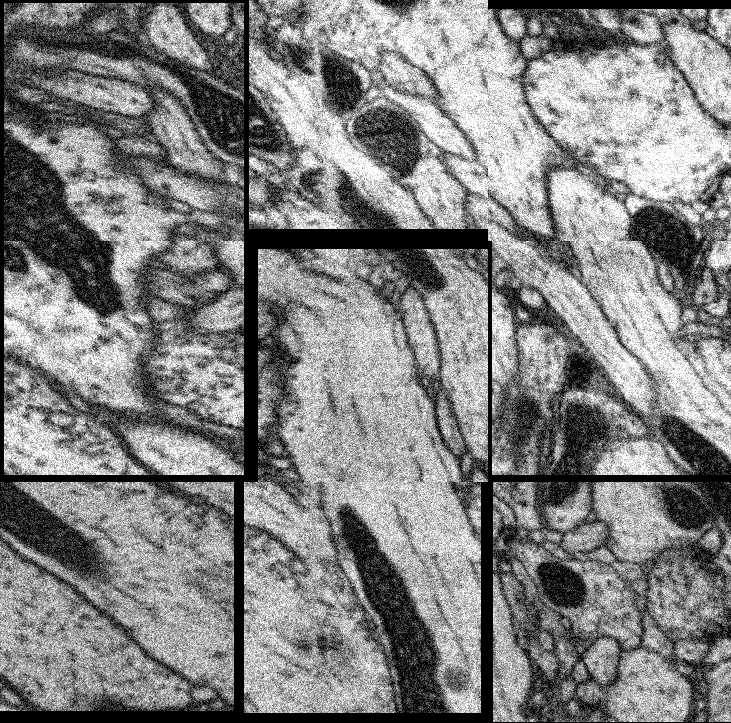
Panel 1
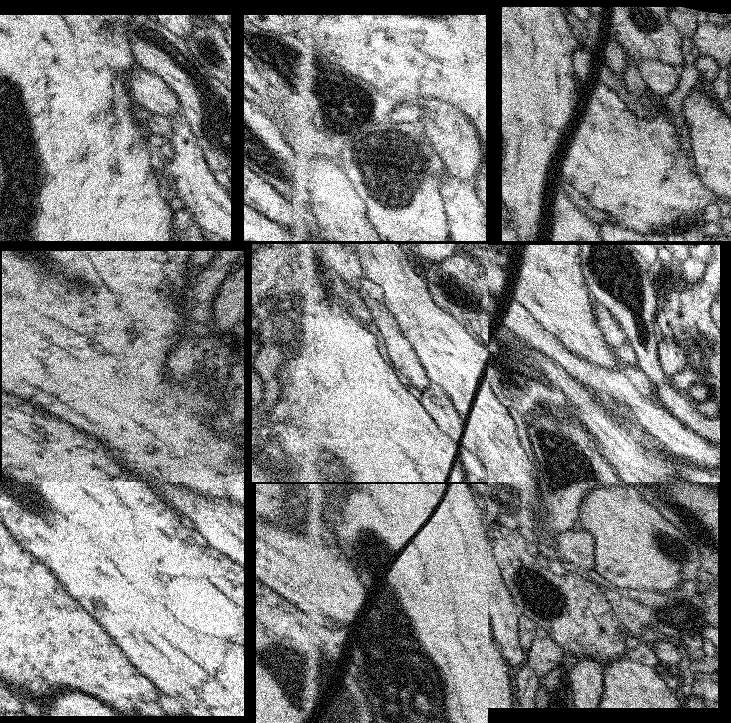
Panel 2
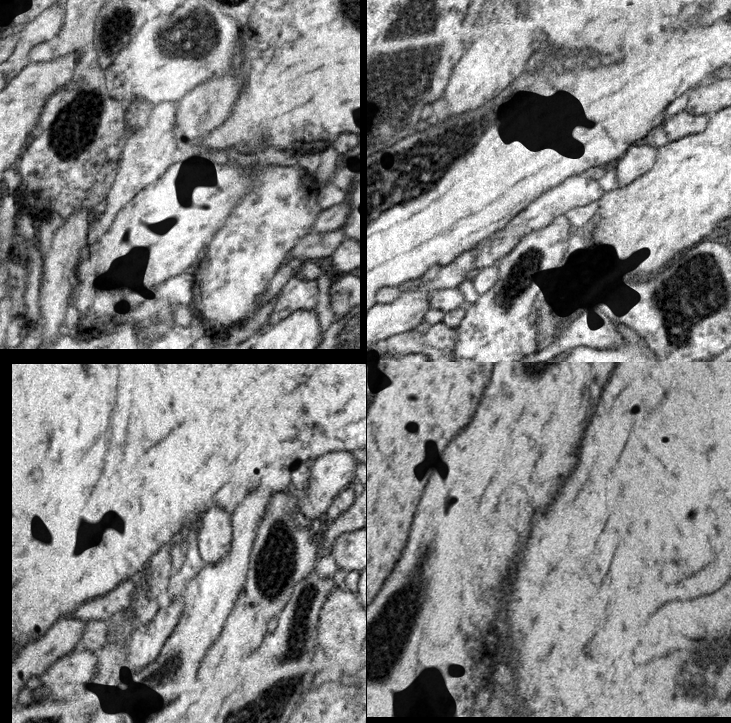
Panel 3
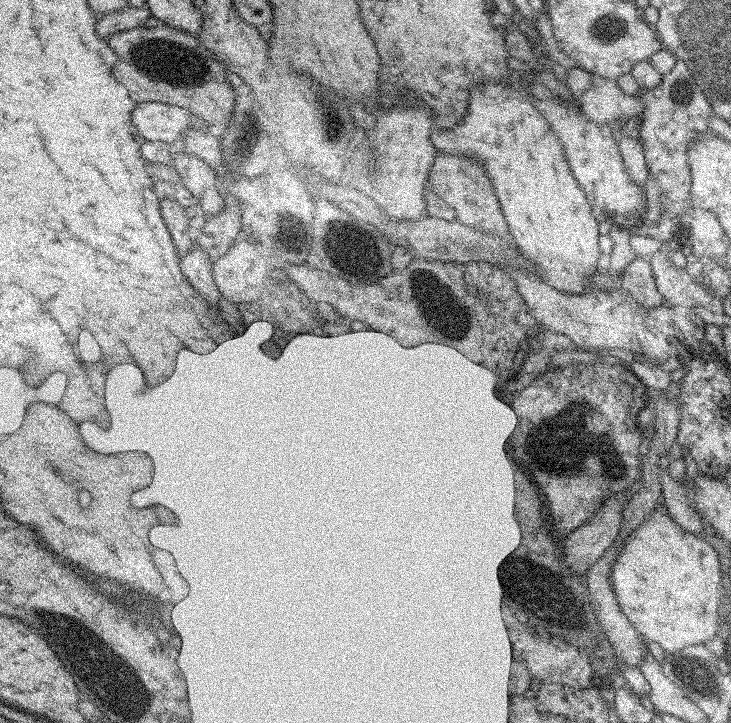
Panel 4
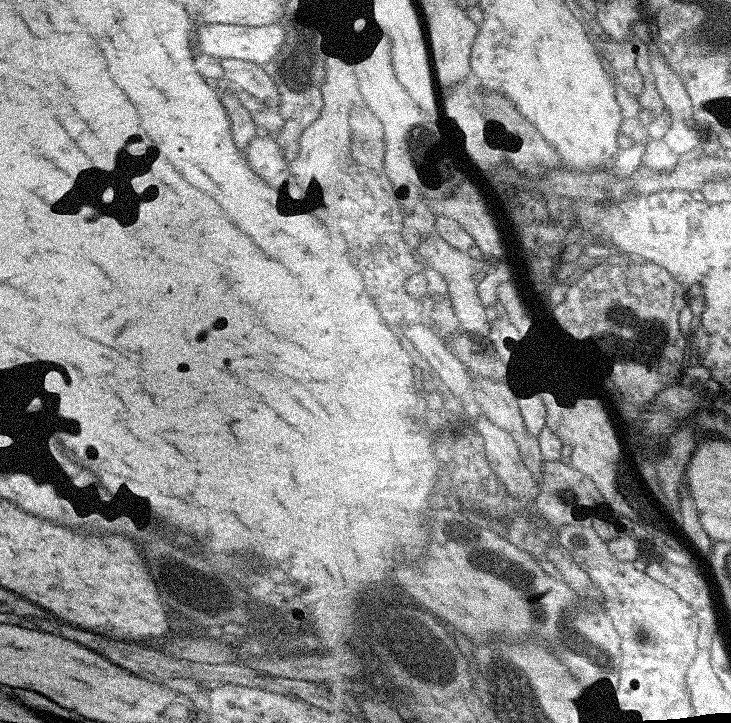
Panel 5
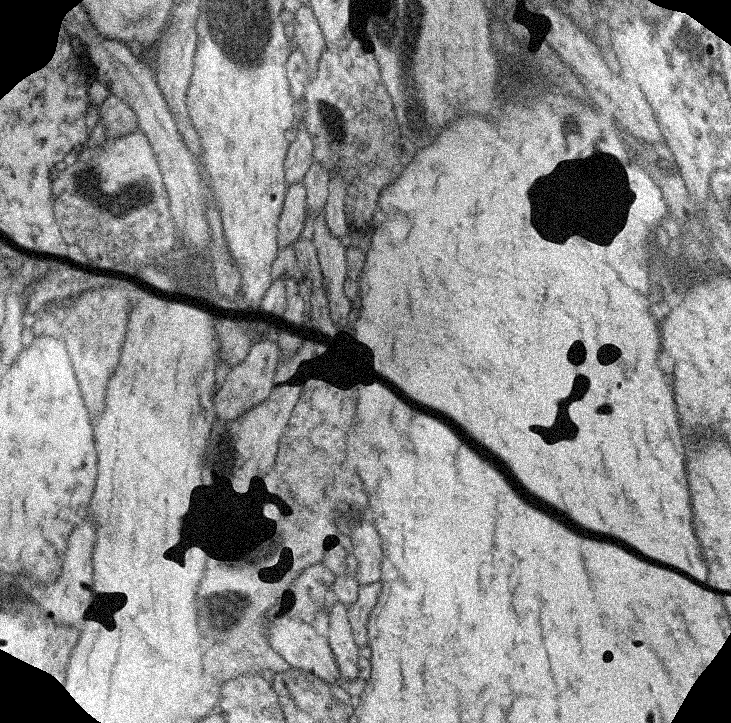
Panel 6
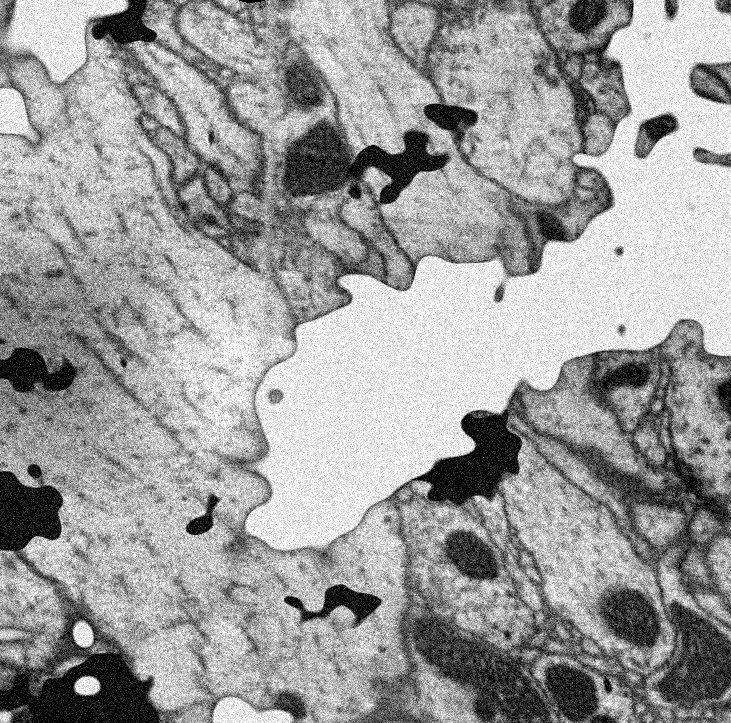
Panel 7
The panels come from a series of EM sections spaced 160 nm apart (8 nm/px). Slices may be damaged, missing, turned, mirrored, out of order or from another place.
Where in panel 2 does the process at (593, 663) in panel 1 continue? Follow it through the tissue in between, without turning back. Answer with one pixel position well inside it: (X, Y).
(588, 676)

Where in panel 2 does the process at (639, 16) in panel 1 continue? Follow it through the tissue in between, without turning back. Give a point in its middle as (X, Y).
(661, 77)

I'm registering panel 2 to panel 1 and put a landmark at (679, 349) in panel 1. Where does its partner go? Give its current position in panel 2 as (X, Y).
(638, 416)

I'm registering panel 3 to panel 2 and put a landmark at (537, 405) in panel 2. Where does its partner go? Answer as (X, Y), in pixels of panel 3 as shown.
(727, 252)

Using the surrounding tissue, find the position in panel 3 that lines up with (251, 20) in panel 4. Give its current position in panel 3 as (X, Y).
(330, 628)

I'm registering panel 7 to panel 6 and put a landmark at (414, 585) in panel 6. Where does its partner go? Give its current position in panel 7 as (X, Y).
(149, 217)

